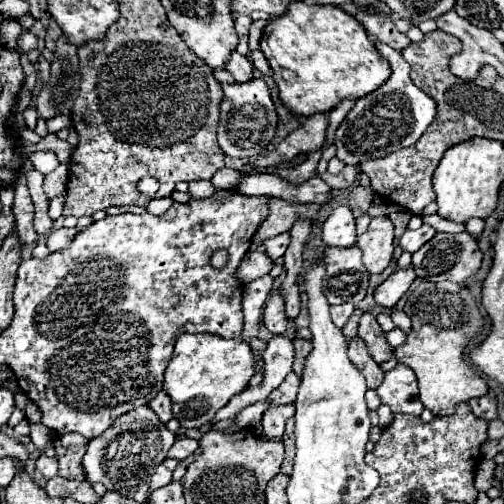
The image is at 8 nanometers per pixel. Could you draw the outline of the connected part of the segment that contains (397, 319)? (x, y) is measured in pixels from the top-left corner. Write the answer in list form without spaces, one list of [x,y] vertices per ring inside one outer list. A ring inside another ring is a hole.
[[[395,311],[395,313],[391,315],[391,319],[393,319],[393,323],[397,325],[397,329],[401,329],[403,333],[409,333],[409,331],[411,331],[411,319],[409,319],[403,311]]]

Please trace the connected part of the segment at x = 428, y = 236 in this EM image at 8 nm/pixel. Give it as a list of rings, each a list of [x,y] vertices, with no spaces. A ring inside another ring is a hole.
[[[421,225],[417,231],[405,231],[403,233],[403,237],[401,237],[401,247],[403,247],[403,251],[407,251],[407,253],[415,253],[415,251],[419,251],[427,241],[431,241],[433,239],[433,235],[435,235],[437,231],[433,229],[433,227],[429,227],[429,225]]]

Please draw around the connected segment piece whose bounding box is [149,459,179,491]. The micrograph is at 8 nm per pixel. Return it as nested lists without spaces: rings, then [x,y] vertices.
[[[167,459],[167,461],[163,461],[163,465],[159,465],[159,469],[157,469],[157,471],[153,473],[153,477],[151,477],[151,487],[149,487],[149,491],[155,491],[155,489],[159,489],[159,487],[169,485],[169,483],[173,481],[173,471],[175,471],[177,465],[179,465],[177,459]]]

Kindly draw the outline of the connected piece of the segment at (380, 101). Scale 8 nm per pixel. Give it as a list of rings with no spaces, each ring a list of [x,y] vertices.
[[[377,41],[375,45],[379,53],[391,63],[393,73],[389,81],[381,85],[375,93],[357,99],[345,121],[339,125],[335,147],[337,147],[337,157],[347,165],[359,165],[367,161],[367,157],[377,159],[377,157],[385,157],[387,153],[415,145],[437,113],[435,101],[431,101],[431,97],[427,97],[411,81],[409,63],[401,57],[401,53],[381,41]]]

